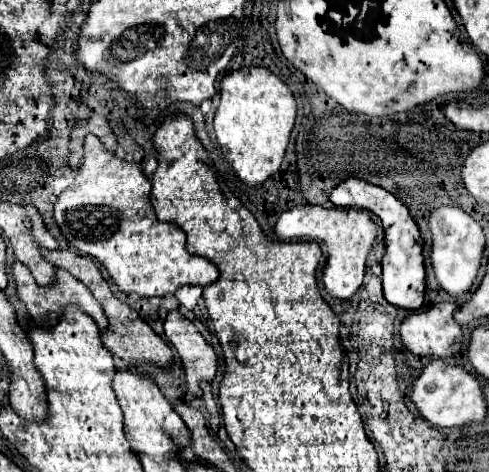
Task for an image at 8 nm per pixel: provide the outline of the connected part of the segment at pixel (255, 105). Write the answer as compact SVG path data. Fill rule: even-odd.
M240 67L222 79L214 131L226 159L244 183L260 185L278 171L290 143L296 111L296 99L290 87L266 67Z

